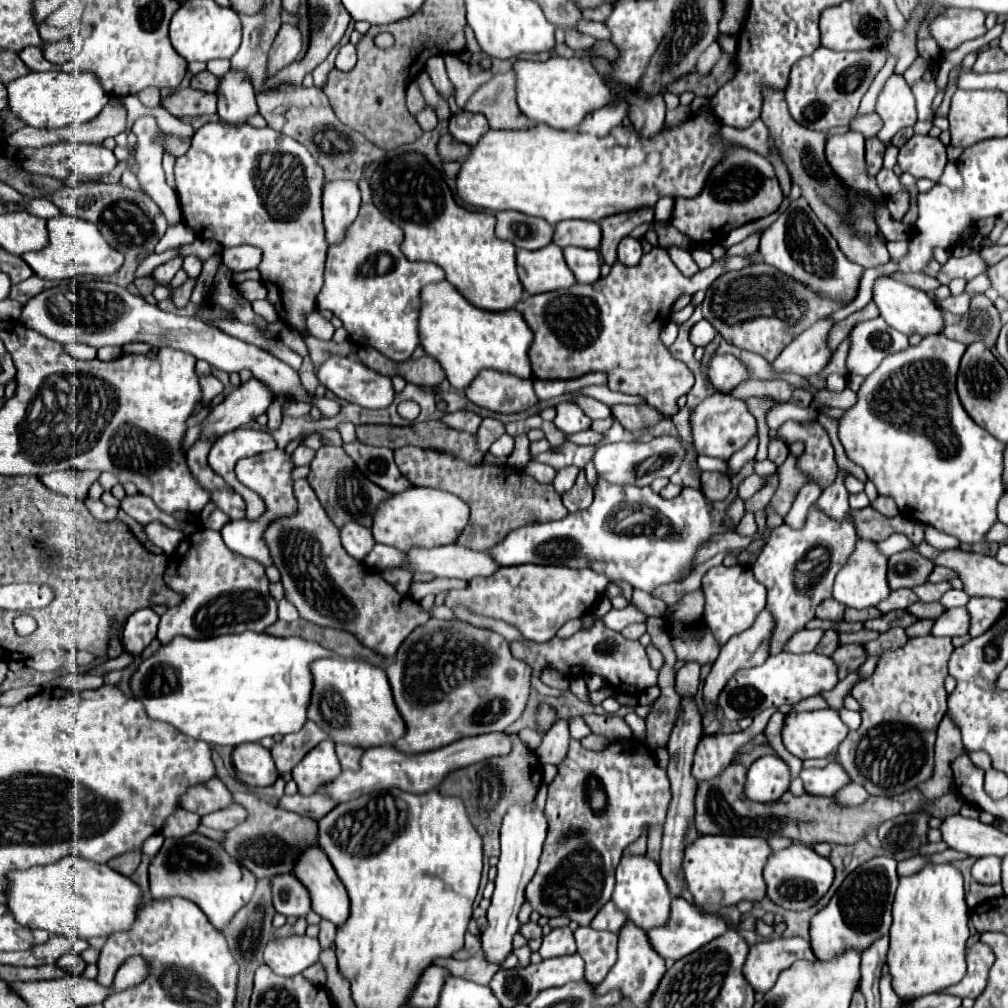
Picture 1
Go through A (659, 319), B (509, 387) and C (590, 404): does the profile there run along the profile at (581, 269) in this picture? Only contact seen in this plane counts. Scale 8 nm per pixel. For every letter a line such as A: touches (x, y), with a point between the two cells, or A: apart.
A: touches (588, 283)
B: apart
C: apart

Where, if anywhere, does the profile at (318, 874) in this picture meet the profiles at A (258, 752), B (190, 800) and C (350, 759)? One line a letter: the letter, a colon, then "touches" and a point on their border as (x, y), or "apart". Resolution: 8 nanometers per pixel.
A: apart
B: apart
C: apart

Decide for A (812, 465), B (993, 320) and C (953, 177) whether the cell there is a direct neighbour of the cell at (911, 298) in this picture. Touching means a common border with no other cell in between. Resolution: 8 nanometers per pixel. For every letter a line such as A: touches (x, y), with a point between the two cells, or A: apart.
A: apart
B: touches (941, 314)
C: apart

